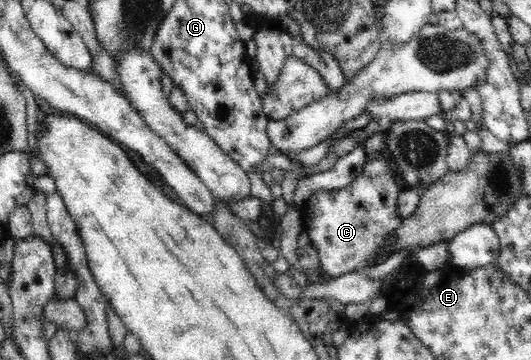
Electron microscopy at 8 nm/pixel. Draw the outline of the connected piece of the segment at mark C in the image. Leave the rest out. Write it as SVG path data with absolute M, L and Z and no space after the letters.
M383 151L366 156L362 172L355 181L345 189L337 191L317 191L314 197L307 199L307 203L301 208L303 214L304 229L310 237L312 245L320 255L320 270L330 278L336 278L351 271L359 270L361 265L367 263L369 257L381 253L383 245L395 235L395 229L404 220L399 216L398 196L402 186L399 183L397 172L393 170L393 165L389 157Z

